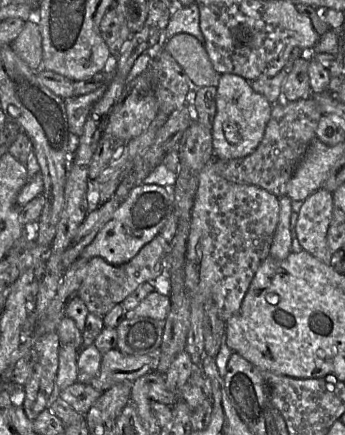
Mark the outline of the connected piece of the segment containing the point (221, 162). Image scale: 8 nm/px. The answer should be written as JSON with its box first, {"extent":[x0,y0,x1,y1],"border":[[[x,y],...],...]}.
{"extent":[214,98,323,198],"border":[[[313,98],[272,104],[271,116],[264,136],[250,155],[238,159],[214,158],[218,175],[225,180],[260,187],[277,198],[286,196],[286,185],[305,156],[323,113]]]}

